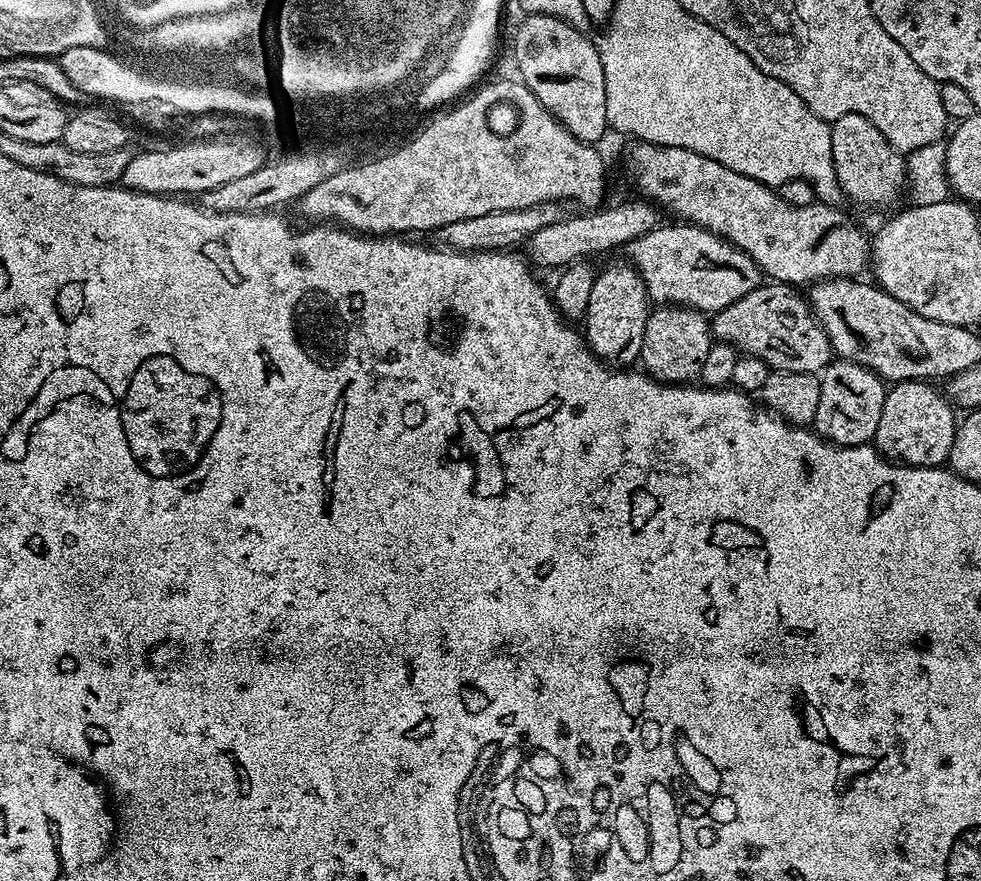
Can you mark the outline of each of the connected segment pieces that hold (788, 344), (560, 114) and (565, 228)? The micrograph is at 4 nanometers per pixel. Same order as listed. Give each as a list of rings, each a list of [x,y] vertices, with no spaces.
[[[761,283],[759,288],[750,290],[750,294],[738,298],[738,302],[730,302],[730,306],[726,306],[711,317],[713,337],[719,343],[732,345],[737,353],[758,358],[773,372],[797,372],[798,374],[823,372],[834,359],[830,340],[826,338],[826,330],[822,330],[822,326],[816,321],[816,316],[808,307],[807,299],[796,292],[799,291],[790,284]]]
[[[545,12],[533,16],[525,15],[521,24],[514,28],[512,36],[512,56],[516,59],[516,68],[519,79],[524,81],[534,98],[546,106],[546,110],[574,138],[593,146],[599,145],[604,132],[609,131],[608,119],[606,118],[606,78],[602,74],[602,62],[600,61],[600,52],[595,43],[580,33],[581,29],[575,24],[568,23],[567,20],[559,20],[553,16],[546,15]]]
[[[643,198],[635,199],[624,200],[621,204],[609,203],[595,210],[584,210],[579,213],[581,216],[572,216],[569,220],[568,217],[561,218],[550,226],[542,226],[542,230],[530,234],[526,241],[527,259],[537,269],[560,270],[575,260],[592,258],[595,252],[608,252],[611,248],[623,249],[634,242],[634,238],[642,238],[642,234],[659,228],[662,223],[662,212],[657,205]]]

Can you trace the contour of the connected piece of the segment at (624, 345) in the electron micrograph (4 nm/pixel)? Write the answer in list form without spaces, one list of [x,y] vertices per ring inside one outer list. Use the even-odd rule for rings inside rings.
[[[623,263],[608,264],[597,271],[596,281],[590,290],[590,306],[586,306],[582,321],[582,335],[588,342],[588,349],[605,364],[620,370],[639,361],[650,311],[648,291],[640,272],[631,263]]]

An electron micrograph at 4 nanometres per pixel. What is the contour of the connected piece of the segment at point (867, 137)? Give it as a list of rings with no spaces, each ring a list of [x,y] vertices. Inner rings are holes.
[[[851,112],[831,121],[831,125],[834,174],[845,197],[849,196],[854,203],[865,204],[868,208],[880,208],[890,203],[899,192],[905,191],[905,157],[889,146],[874,122],[862,114]]]

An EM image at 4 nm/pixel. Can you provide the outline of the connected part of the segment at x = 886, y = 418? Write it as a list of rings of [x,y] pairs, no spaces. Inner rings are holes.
[[[901,380],[893,383],[884,393],[882,418],[878,421],[878,430],[874,447],[885,460],[909,464],[915,468],[939,468],[950,454],[950,446],[954,446],[954,434],[958,423],[957,413],[943,391],[936,389],[935,383],[927,380]]]

